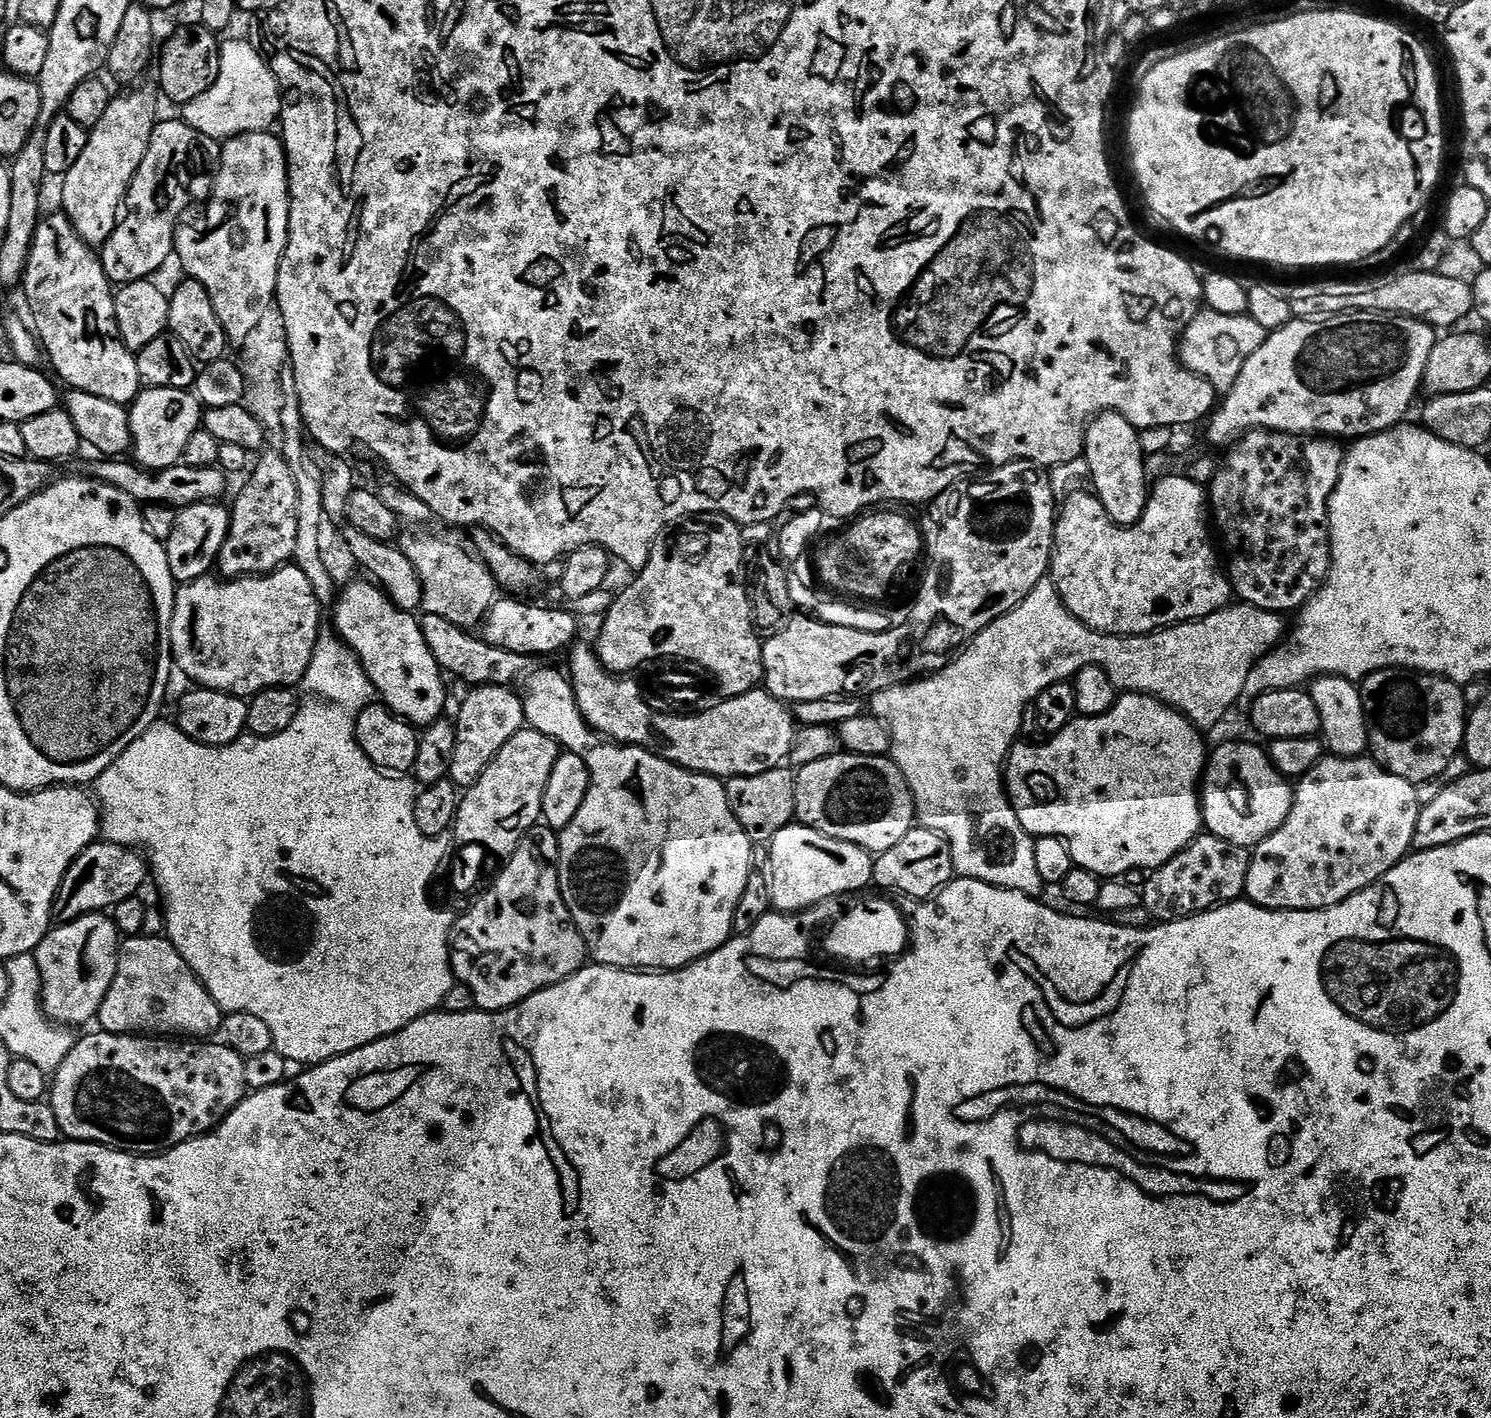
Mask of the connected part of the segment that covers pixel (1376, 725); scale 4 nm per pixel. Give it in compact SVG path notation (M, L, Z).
M1383 668L1377 672L1372 672L1365 676L1359 685L1362 706L1365 708L1365 718L1368 723L1368 743L1370 745L1371 755L1376 763L1380 764L1390 774L1399 776L1409 780L1415 786L1427 784L1435 781L1446 770L1446 766L1450 766L1450 762L1461 755L1464 746L1464 729L1468 727L1468 717L1470 715L1470 706L1464 701L1464 690L1461 685L1447 680L1441 676L1431 676L1428 672L1410 672L1406 668Z

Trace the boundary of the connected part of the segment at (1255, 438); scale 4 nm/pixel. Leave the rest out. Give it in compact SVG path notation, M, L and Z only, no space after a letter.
M1245 432L1235 444L1227 449L1223 466L1217 467L1215 476L1212 477L1206 488L1206 495L1210 501L1210 516L1214 521L1214 528L1225 536L1224 548L1228 551L1228 564L1226 560L1226 575L1232 583L1232 591L1243 603L1258 606L1262 610L1292 614L1303 608L1304 604L1326 582L1328 572L1332 569L1332 543L1328 529L1328 503L1338 486L1338 478L1342 474L1345 449L1339 448L1337 441L1332 438L1317 438L1315 436L1290 436L1286 432Z

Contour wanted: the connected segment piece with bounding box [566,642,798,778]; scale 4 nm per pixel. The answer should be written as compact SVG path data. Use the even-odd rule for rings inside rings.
M573 643L567 653L569 656L566 672L572 681L578 710L582 710L582 718L601 736L625 746L645 748L647 752L670 760L680 768L685 768L687 772L701 772L704 776L717 778L766 774L766 770L781 767L791 757L798 721L793 709L785 701L771 696L767 690L753 690L741 696L729 696L721 699L718 706L693 716L671 716L668 712L655 712L644 701L639 686L632 678L621 678L606 671L602 661L596 657L595 647L591 643L580 643Z

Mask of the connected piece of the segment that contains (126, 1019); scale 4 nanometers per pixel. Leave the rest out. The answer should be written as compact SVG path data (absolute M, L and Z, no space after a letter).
M141 934L129 936L121 943L118 970L100 1007L98 1024L103 1031L119 1036L151 1034L156 1038L212 1038L219 1033L224 1018L225 1013L218 1002L214 1002L206 986L202 986L194 970L190 970L186 958L182 958L182 954L167 938Z

